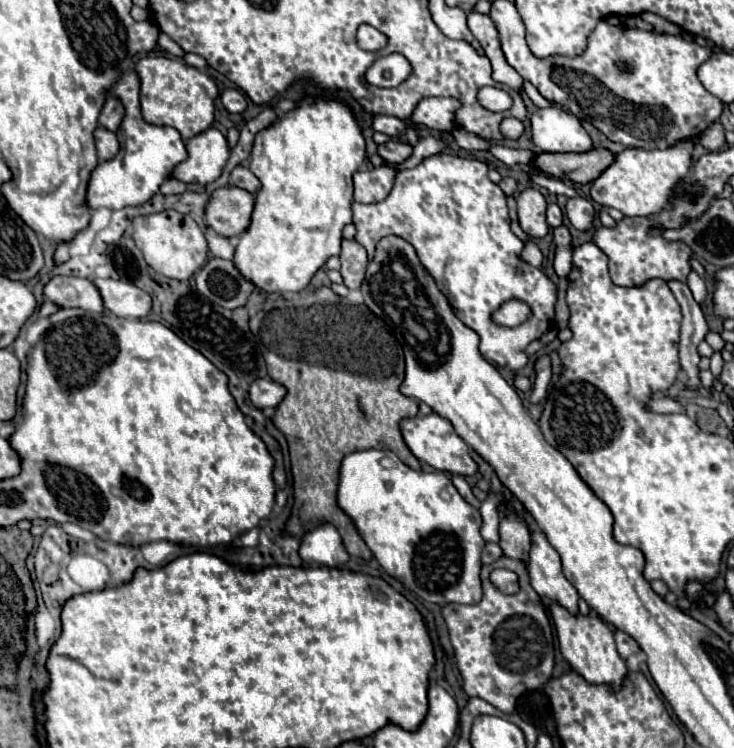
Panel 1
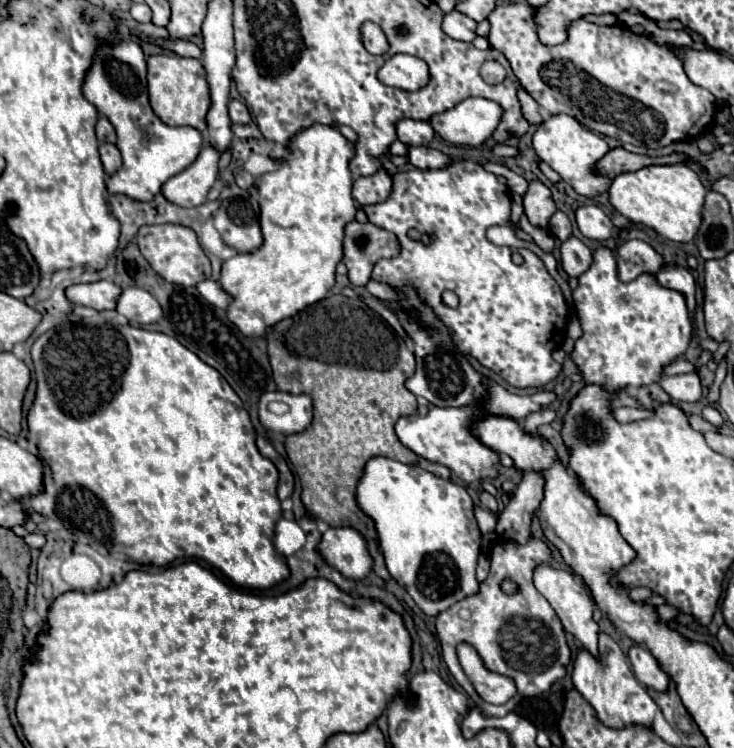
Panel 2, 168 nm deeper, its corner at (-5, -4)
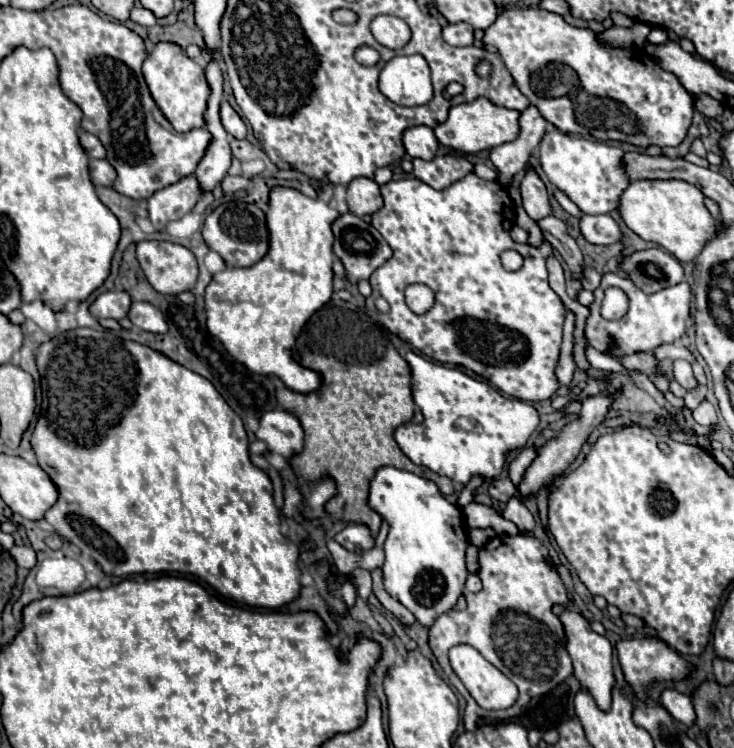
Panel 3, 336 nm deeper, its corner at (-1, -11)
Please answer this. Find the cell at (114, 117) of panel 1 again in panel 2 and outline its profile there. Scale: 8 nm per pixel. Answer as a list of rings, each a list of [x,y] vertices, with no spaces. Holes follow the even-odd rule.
[[[104,117],[98,119],[98,123],[96,123],[96,137],[98,137],[98,141],[116,143],[116,133],[114,133],[114,127],[110,125],[108,119],[104,119]]]

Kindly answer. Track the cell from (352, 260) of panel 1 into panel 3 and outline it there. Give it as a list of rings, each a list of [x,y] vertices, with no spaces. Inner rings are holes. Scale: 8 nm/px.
[[[346,212],[342,214],[334,224],[332,224],[332,230],[334,230],[334,254],[342,260],[344,268],[346,268],[346,278],[352,282],[352,284],[358,284],[360,280],[368,280],[370,274],[382,266],[386,260],[392,258],[392,248],[388,246],[388,242],[382,238],[382,234],[372,226],[372,224],[366,224],[364,220],[360,220],[358,216]]]

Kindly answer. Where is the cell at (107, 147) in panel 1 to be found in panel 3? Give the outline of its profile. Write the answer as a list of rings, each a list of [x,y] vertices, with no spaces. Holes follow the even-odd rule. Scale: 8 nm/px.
[[[90,160],[90,176],[94,184],[112,186],[116,180],[116,170],[108,160]]]

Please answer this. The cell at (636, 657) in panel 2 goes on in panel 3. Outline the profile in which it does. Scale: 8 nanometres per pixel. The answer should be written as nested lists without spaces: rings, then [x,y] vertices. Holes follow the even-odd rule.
[[[668,688],[668,690],[662,690],[658,702],[660,702],[660,706],[662,706],[664,710],[668,710],[668,714],[670,714],[674,720],[678,720],[678,722],[682,722],[682,724],[686,724],[686,726],[692,726],[692,720],[696,718],[696,714],[694,714],[690,696],[680,694],[680,692],[676,692],[674,688]]]

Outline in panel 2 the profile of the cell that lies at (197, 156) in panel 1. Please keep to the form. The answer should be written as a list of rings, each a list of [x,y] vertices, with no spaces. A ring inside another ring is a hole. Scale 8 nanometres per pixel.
[[[204,145],[196,161],[162,185],[162,195],[180,207],[198,207],[206,201],[218,177],[218,151]]]

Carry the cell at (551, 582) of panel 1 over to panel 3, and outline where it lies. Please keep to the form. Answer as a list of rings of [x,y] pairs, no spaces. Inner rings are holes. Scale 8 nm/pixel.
[[[554,604],[552,612],[560,618],[562,626],[564,626],[564,634],[566,634],[566,650],[574,662],[574,674],[580,680],[582,688],[586,688],[596,704],[602,710],[608,710],[612,704],[612,688],[614,688],[614,674],[612,674],[612,644],[606,636],[596,634],[590,628],[590,622],[576,612],[572,606],[562,606],[562,604]]]

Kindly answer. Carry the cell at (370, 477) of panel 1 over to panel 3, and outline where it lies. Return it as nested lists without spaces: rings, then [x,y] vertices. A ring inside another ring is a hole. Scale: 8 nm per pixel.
[[[384,466],[376,472],[376,476],[370,482],[370,494],[368,494],[368,506],[382,516],[384,522],[388,522],[390,532],[384,542],[384,586],[390,596],[400,600],[422,626],[432,626],[438,616],[452,610],[458,602],[458,598],[464,594],[466,588],[466,548],[468,548],[468,526],[464,522],[462,510],[448,502],[438,486],[432,480],[426,480],[422,476],[416,476],[406,470],[398,470],[392,466]]]

